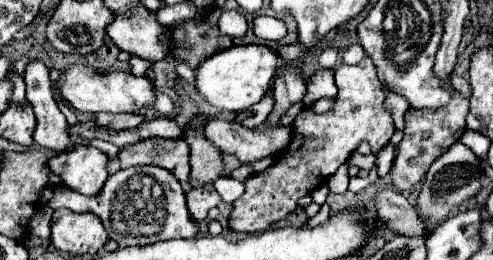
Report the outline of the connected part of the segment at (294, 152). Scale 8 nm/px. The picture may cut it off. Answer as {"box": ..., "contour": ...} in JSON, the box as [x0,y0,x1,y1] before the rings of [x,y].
{"box":[229,55,395,233],"contour":[[[365,55],[357,65],[341,63],[335,69],[335,81],[339,93],[333,109],[315,113],[311,107],[303,107],[293,121],[293,137],[285,151],[281,151],[265,171],[243,181],[245,193],[233,203],[229,227],[241,233],[261,233],[269,229],[273,223],[293,213],[303,195],[309,195],[313,189],[327,183],[327,177],[331,177],[339,165],[351,157],[361,141],[367,141],[373,153],[389,143],[395,127],[391,115],[383,109],[385,91],[377,79],[373,61]]]}

